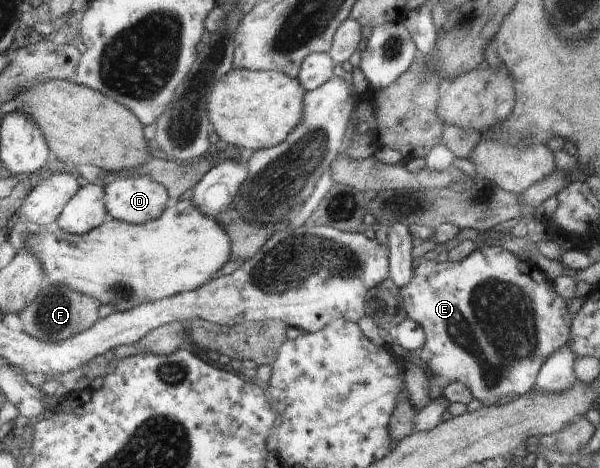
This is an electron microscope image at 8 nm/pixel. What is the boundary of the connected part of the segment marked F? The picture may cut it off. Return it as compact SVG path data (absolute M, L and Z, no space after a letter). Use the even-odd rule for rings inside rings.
M51 285L44 293L38 293L32 303L18 314L24 325L24 331L32 337L37 337L40 341L50 341L50 343L62 343L70 339L73 335L78 335L96 325L99 320L98 308L101 305L96 299L76 293L68 287L56 287Z

